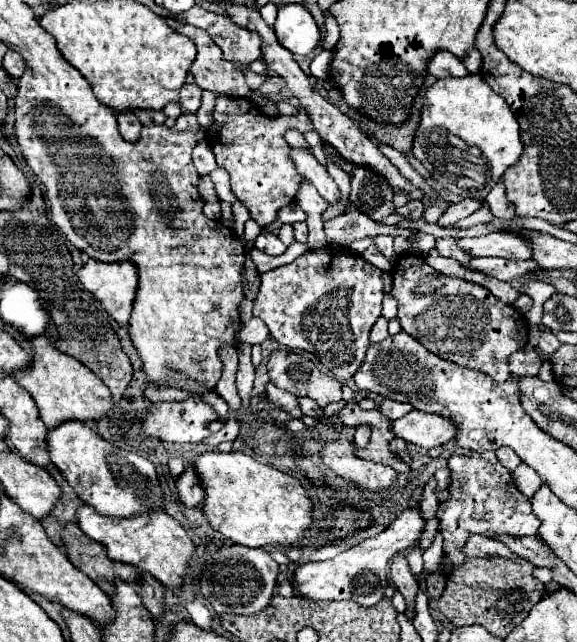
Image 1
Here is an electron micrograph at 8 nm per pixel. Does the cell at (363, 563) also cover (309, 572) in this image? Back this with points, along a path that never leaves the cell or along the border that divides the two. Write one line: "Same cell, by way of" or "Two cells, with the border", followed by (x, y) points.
Same cell, by way of (336, 566)

